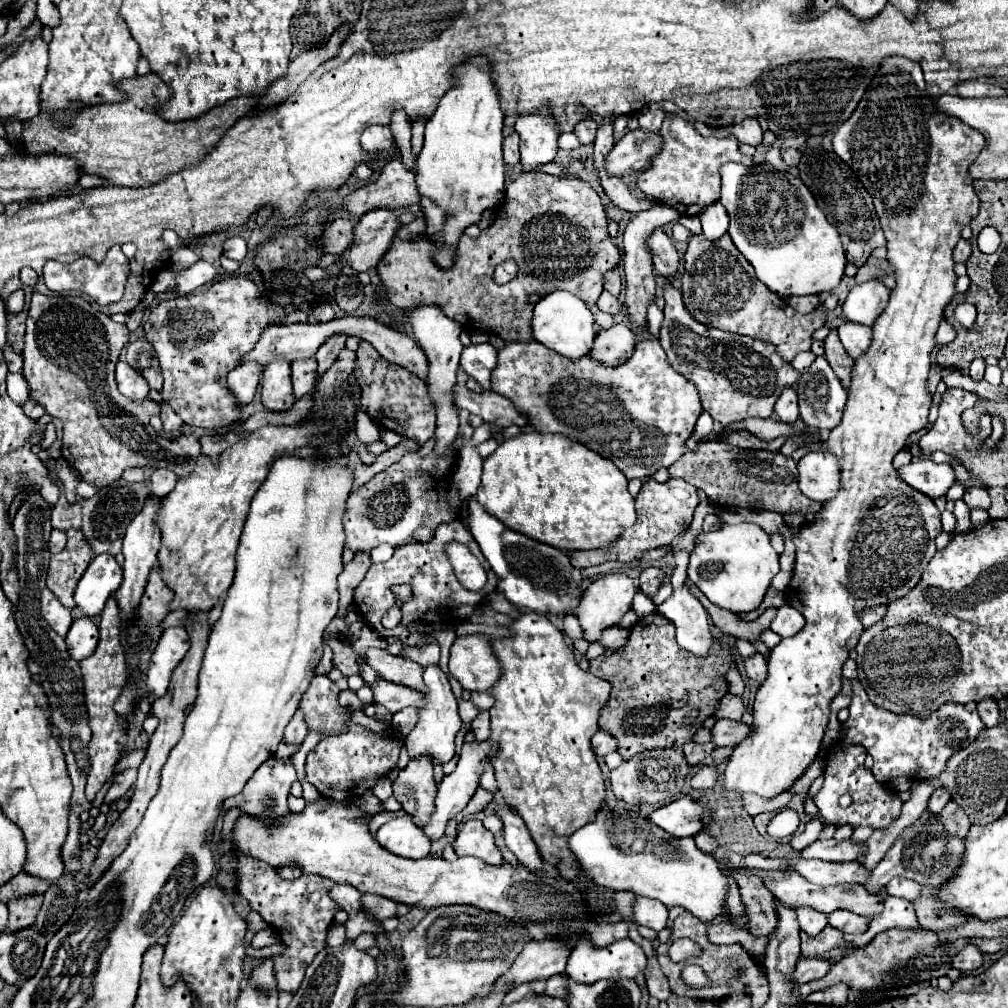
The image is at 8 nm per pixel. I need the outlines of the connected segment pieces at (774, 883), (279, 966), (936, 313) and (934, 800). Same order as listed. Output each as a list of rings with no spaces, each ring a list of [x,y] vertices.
[[[738,867],[738,871],[748,873],[748,875],[756,875],[764,883],[764,887],[782,905],[792,907],[792,909],[798,909],[802,905],[812,907],[812,909],[822,911],[822,913],[830,913],[832,909],[848,909],[848,911],[854,911],[858,915],[866,915],[866,917],[876,917],[882,911],[882,901],[878,901],[876,895],[868,895],[868,891],[862,885],[856,885],[856,883],[818,887],[818,885],[812,885],[812,883],[804,881],[804,877],[800,877],[798,873],[792,873],[792,871],[764,871],[764,869],[750,869],[750,867]]]
[[[238,853],[238,891],[242,897],[250,901],[250,907],[262,915],[262,919],[270,925],[278,927],[278,933],[282,937],[282,945],[286,947],[282,955],[276,957],[276,977],[278,977],[278,989],[280,991],[292,991],[300,987],[304,979],[306,967],[312,963],[312,959],[322,951],[326,933],[334,921],[334,913],[340,909],[330,897],[328,889],[332,881],[316,875],[302,875],[294,881],[280,879],[278,871],[272,869],[272,865],[264,865],[264,861],[256,861],[252,857],[244,857]]]
[[[886,57],[860,105],[852,117],[840,125],[832,143],[834,153],[854,169],[874,199],[876,215],[888,241],[886,259],[894,269],[896,287],[890,291],[888,307],[872,327],[874,335],[870,349],[852,367],[848,403],[842,421],[826,439],[828,449],[840,461],[840,493],[824,503],[822,511],[816,513],[814,523],[806,523],[794,537],[796,565],[788,591],[784,593],[786,603],[804,615],[806,625],[800,633],[782,639],[770,651],[768,677],[760,685],[754,701],[756,733],[734,747],[724,771],[724,791],[736,795],[736,799],[742,799],[746,793],[772,799],[788,791],[812,765],[828,725],[828,705],[842,685],[842,665],[848,659],[848,651],[856,647],[856,641],[864,631],[856,613],[870,605],[886,605],[896,597],[904,597],[904,593],[908,593],[920,579],[926,561],[936,553],[934,539],[942,531],[940,511],[934,501],[908,487],[906,481],[900,481],[898,471],[892,467],[892,459],[904,447],[910,433],[928,425],[928,411],[932,407],[928,393],[930,351],[944,317],[944,307],[956,295],[952,249],[960,239],[962,225],[968,225],[978,213],[980,201],[972,189],[968,165],[974,163],[986,141],[976,129],[956,121],[956,117],[944,117],[936,109],[934,101],[924,91],[924,77],[918,63],[904,57]]]
[[[936,789],[936,791],[932,793],[930,801],[928,801],[928,809],[930,809],[930,813],[938,815],[938,813],[942,811],[942,807],[944,807],[948,801],[950,801],[950,793],[948,793],[948,789]]]

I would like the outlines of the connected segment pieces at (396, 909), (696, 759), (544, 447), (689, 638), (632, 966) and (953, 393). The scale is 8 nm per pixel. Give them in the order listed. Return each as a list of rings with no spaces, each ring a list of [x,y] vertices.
[[[370,893],[362,895],[362,909],[376,923],[382,923],[388,917],[402,917],[410,911],[410,907],[404,905],[404,903],[398,903],[398,901],[380,897],[380,895],[370,895]]]
[[[690,741],[690,743],[686,743],[684,745],[684,757],[686,757],[686,761],[690,763],[690,765],[698,765],[698,763],[702,763],[708,755],[710,755],[710,751],[714,749],[716,745],[714,743],[694,743],[694,741]]]
[[[524,431],[518,437],[500,443],[498,449],[484,459],[476,501],[508,529],[516,529],[516,533],[554,545],[562,551],[576,551],[604,547],[636,521],[634,497],[628,493],[626,485],[628,479],[616,465],[612,465],[612,461],[584,449],[584,445],[568,443],[564,437],[556,435]]]
[[[686,587],[674,591],[672,597],[660,605],[658,613],[676,625],[676,641],[682,649],[694,657],[710,655],[714,637],[710,633],[708,613]]]
[[[626,937],[622,941],[616,941],[616,943],[612,943],[612,945],[604,947],[604,949],[592,949],[592,945],[582,941],[572,949],[572,953],[568,957],[566,973],[574,981],[580,981],[580,983],[596,983],[600,979],[620,979],[620,977],[634,979],[638,973],[644,973],[646,965],[648,965],[646,953],[630,937]]]
[[[946,389],[946,393],[942,395],[942,403],[934,427],[918,443],[924,455],[930,455],[936,449],[948,455],[956,455],[966,447],[982,445],[990,437],[992,425],[988,415],[980,417],[980,437],[968,433],[968,429],[962,425],[962,411],[976,405],[976,401],[978,401],[976,393],[964,389]]]

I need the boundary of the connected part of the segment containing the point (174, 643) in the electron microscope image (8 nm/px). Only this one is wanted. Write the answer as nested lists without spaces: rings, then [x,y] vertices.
[[[168,627],[160,645],[152,655],[152,669],[148,671],[148,685],[152,685],[152,695],[138,703],[138,709],[146,715],[156,697],[162,697],[168,689],[172,669],[180,663],[180,657],[188,651],[188,633],[184,627]]]

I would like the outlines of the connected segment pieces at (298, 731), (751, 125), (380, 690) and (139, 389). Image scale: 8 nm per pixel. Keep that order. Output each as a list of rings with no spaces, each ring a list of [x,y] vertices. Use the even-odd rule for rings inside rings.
[[[298,711],[298,713],[292,717],[292,721],[286,725],[284,741],[286,741],[286,743],[290,743],[290,745],[300,747],[306,735],[308,735],[308,727],[304,725],[304,717],[300,717],[300,711]]]
[[[748,117],[748,119],[744,119],[744,121],[736,123],[736,125],[732,125],[730,133],[736,135],[736,139],[740,143],[748,143],[748,145],[754,145],[754,147],[762,143],[762,129],[760,129],[758,121],[752,119],[752,117]]]
[[[376,679],[376,683],[372,685],[372,693],[374,693],[374,703],[386,707],[390,713],[398,713],[404,707],[416,707],[420,705],[420,693],[412,691],[412,689],[404,689],[404,685],[396,685],[384,679]]]
[[[118,361],[118,365],[116,365],[116,383],[118,383],[120,393],[126,395],[128,399],[146,399],[148,397],[148,391],[150,391],[148,383],[126,361]]]

